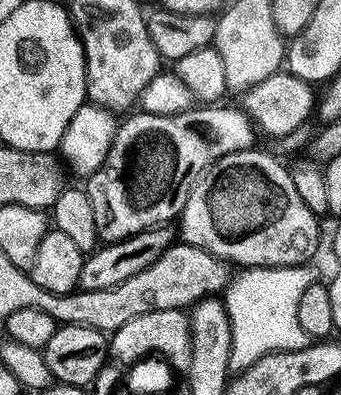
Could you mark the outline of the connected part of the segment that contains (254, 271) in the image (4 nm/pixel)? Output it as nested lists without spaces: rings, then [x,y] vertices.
[[[311,264],[244,267],[231,278],[222,294],[232,332],[232,354],[228,368],[239,371],[258,363],[267,353],[289,353],[302,349],[309,338],[298,323],[298,299],[314,283]]]

